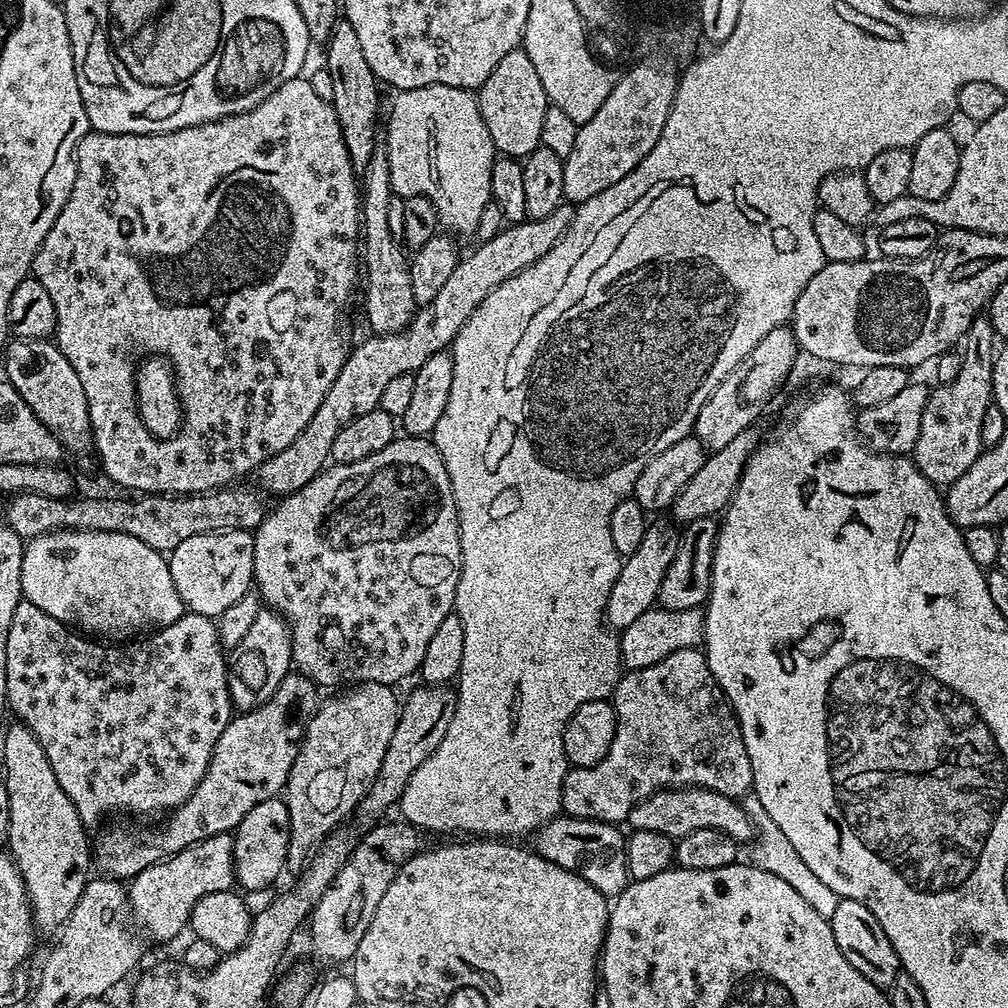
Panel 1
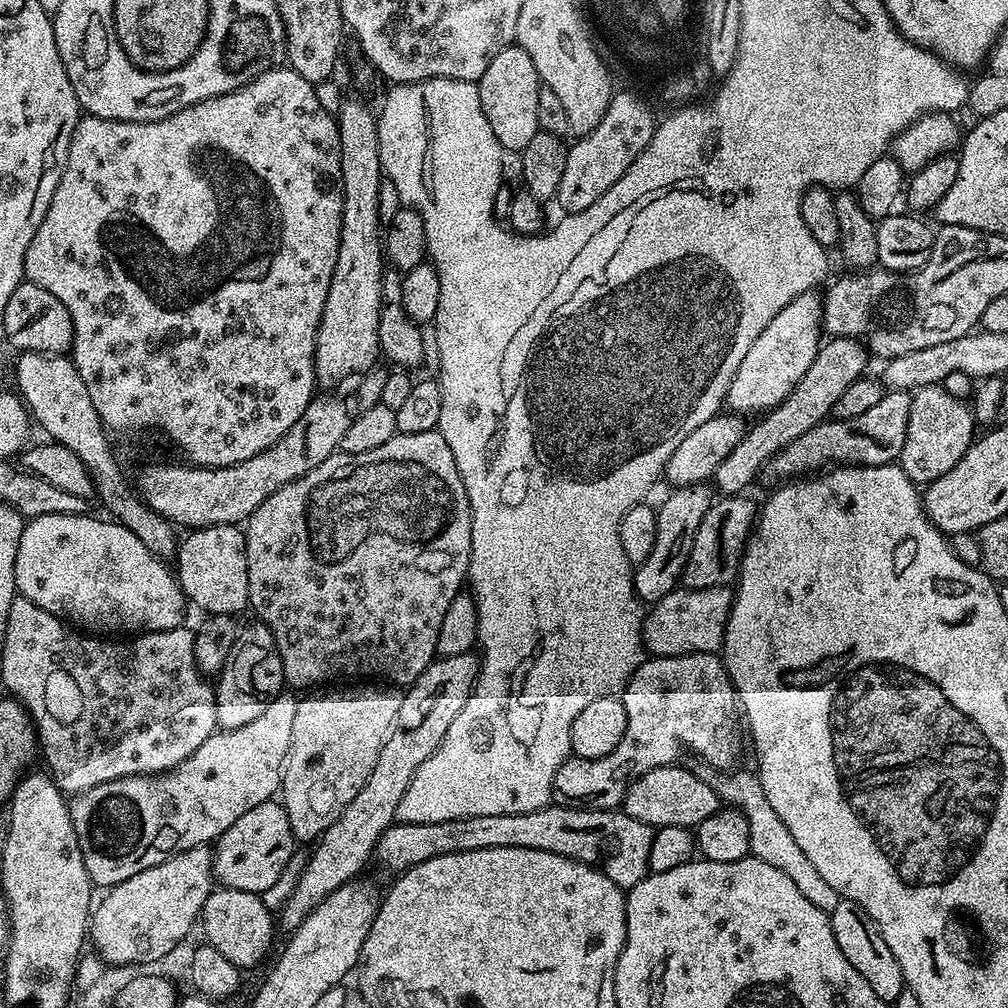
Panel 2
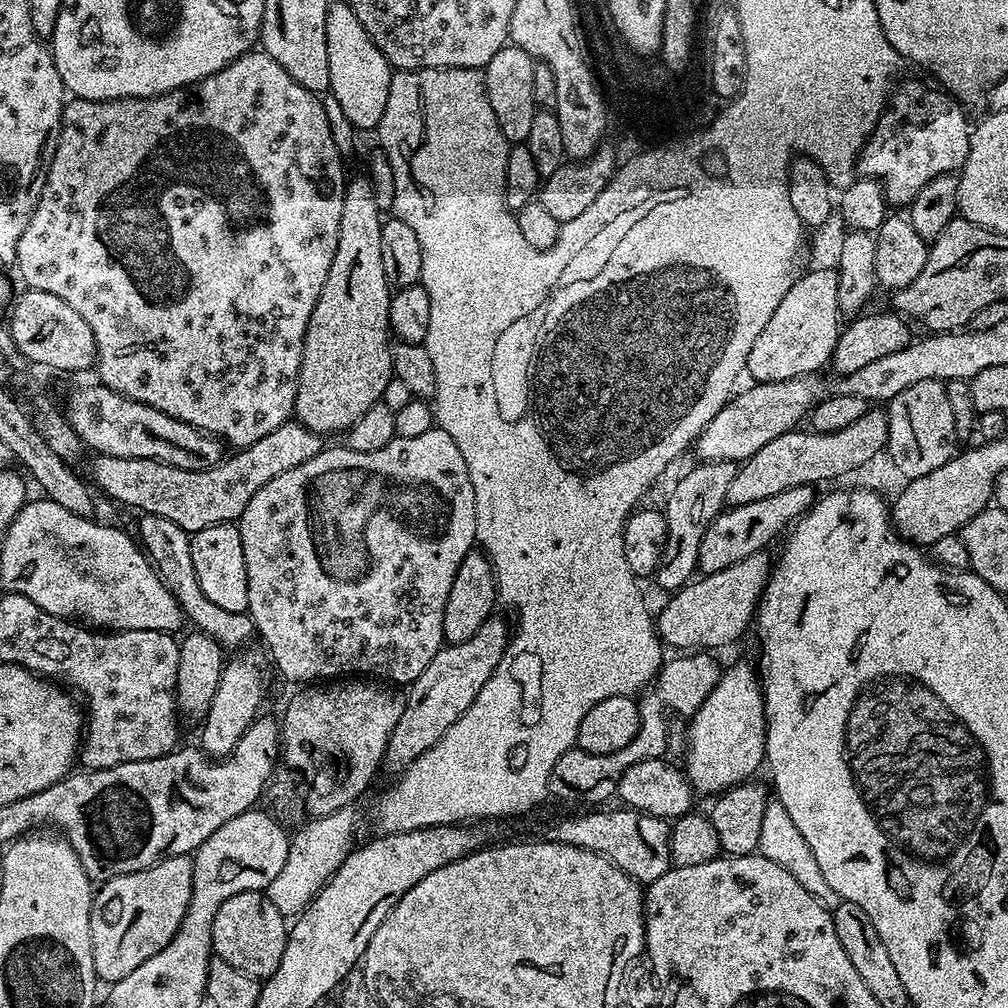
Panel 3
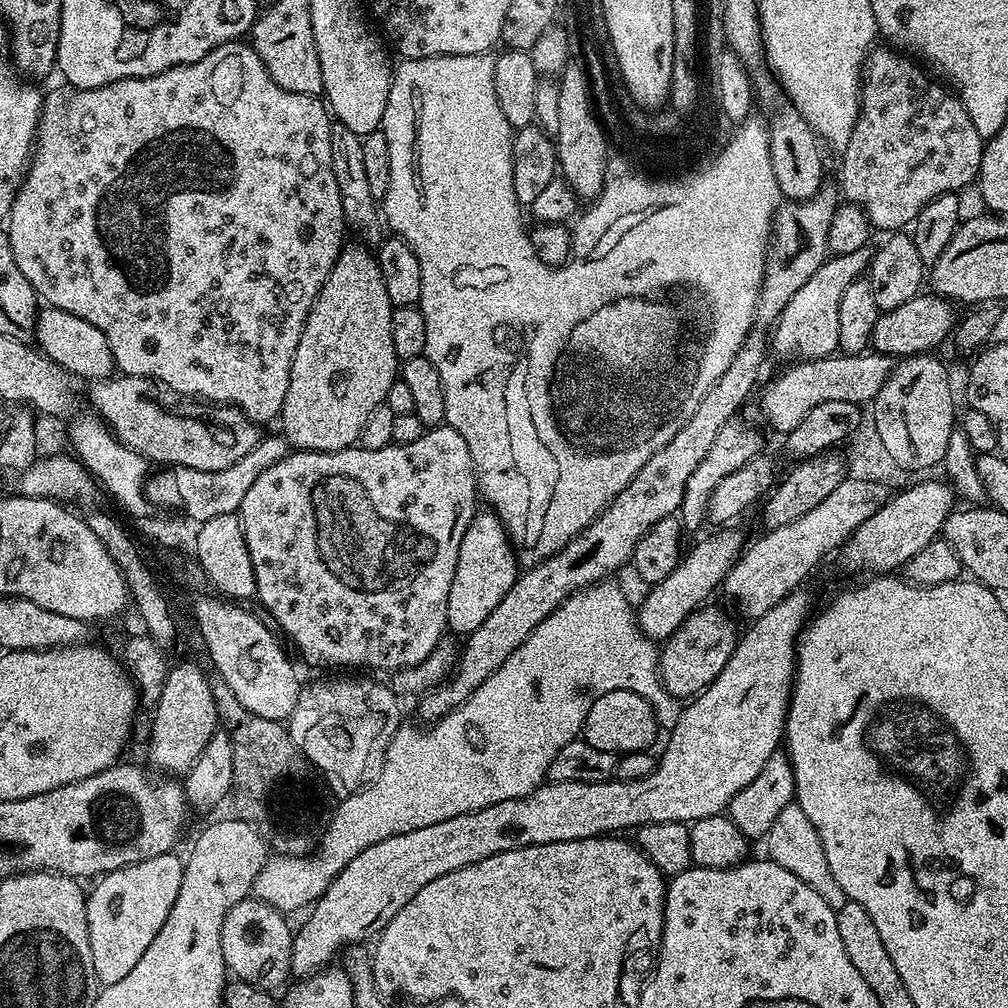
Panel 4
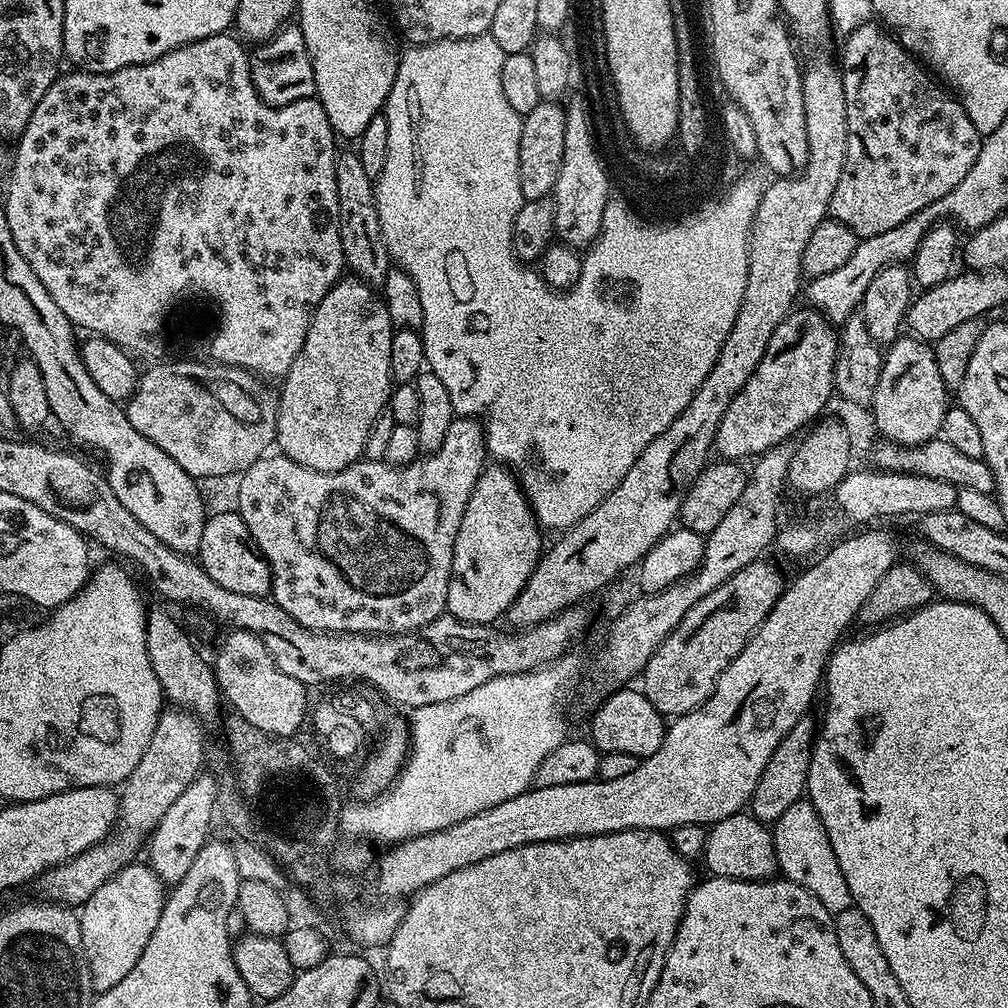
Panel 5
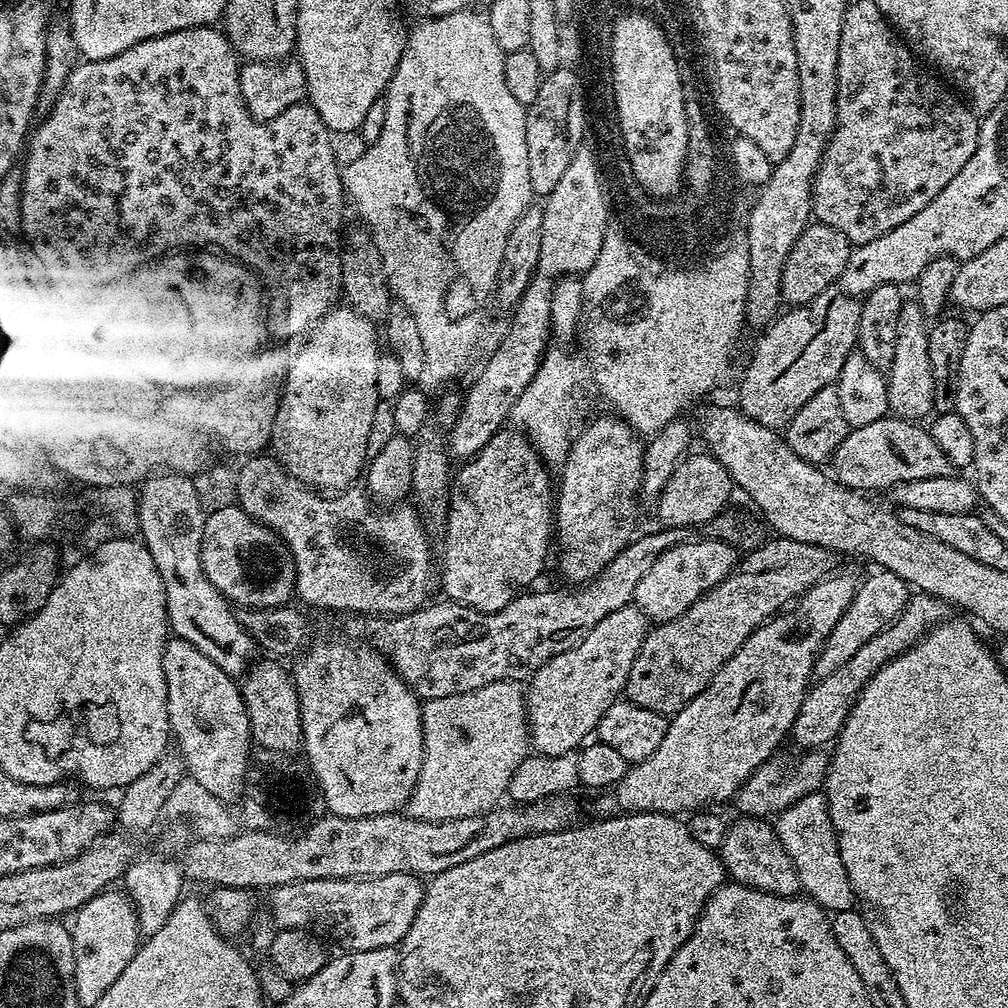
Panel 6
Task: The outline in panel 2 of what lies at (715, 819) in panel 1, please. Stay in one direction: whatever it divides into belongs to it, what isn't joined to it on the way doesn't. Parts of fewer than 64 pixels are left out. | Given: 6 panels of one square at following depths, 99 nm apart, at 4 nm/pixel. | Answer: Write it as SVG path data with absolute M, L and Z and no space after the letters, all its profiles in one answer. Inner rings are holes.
M675 763L650 770L650 774L642 774L633 780L624 795L622 810L630 814L630 818L638 818L638 822L646 822L654 830L666 826L695 829L721 807L721 800L714 790L710 790L710 786L706 786L706 782L702 782L702 778L694 778L688 767Z

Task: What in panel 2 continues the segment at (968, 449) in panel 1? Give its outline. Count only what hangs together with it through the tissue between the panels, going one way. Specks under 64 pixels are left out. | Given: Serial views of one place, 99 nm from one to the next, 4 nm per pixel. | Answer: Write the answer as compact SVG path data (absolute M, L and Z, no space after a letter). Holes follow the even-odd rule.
M927 384L912 393L910 422L906 422L906 444L899 458L900 469L917 486L933 484L946 470L958 466L958 458L966 454L977 435L978 421L963 399L954 397L943 384ZM976 432L976 433L975 433Z

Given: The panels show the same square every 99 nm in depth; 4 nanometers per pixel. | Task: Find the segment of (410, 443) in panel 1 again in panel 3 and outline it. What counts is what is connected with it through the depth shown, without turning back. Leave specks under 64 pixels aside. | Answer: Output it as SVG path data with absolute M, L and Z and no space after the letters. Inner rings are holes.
M432 427L418 438L397 438L382 450L355 452L347 446L325 447L310 462L270 478L250 503L242 510L238 521L242 538L242 554L246 558L246 578L248 579L248 617L257 637L264 639L263 647L271 663L288 680L297 680L297 685L320 682L325 678L340 678L345 674L367 674L396 686L411 685L430 666L430 658L438 654L446 641L442 630L442 614L446 598L450 598L450 586L454 586L454 574L462 566L462 558L473 551L476 544L476 511L474 510L474 486L470 486L470 474L462 458L462 450L441 428Z

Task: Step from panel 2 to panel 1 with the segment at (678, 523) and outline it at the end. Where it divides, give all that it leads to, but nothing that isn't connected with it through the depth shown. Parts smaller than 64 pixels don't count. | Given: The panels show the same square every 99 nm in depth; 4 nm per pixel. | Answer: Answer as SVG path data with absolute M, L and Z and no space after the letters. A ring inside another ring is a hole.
M667 519L665 520L660 520L657 524L656 521L649 523L646 538L642 538L638 550L623 557L620 573L618 578L614 578L608 604L604 607L604 618L609 629L622 630L630 626L634 618L646 614L646 610L657 607L662 590L662 578L666 578L666 570L670 570L670 562L674 562L674 554L682 539L681 533Z

